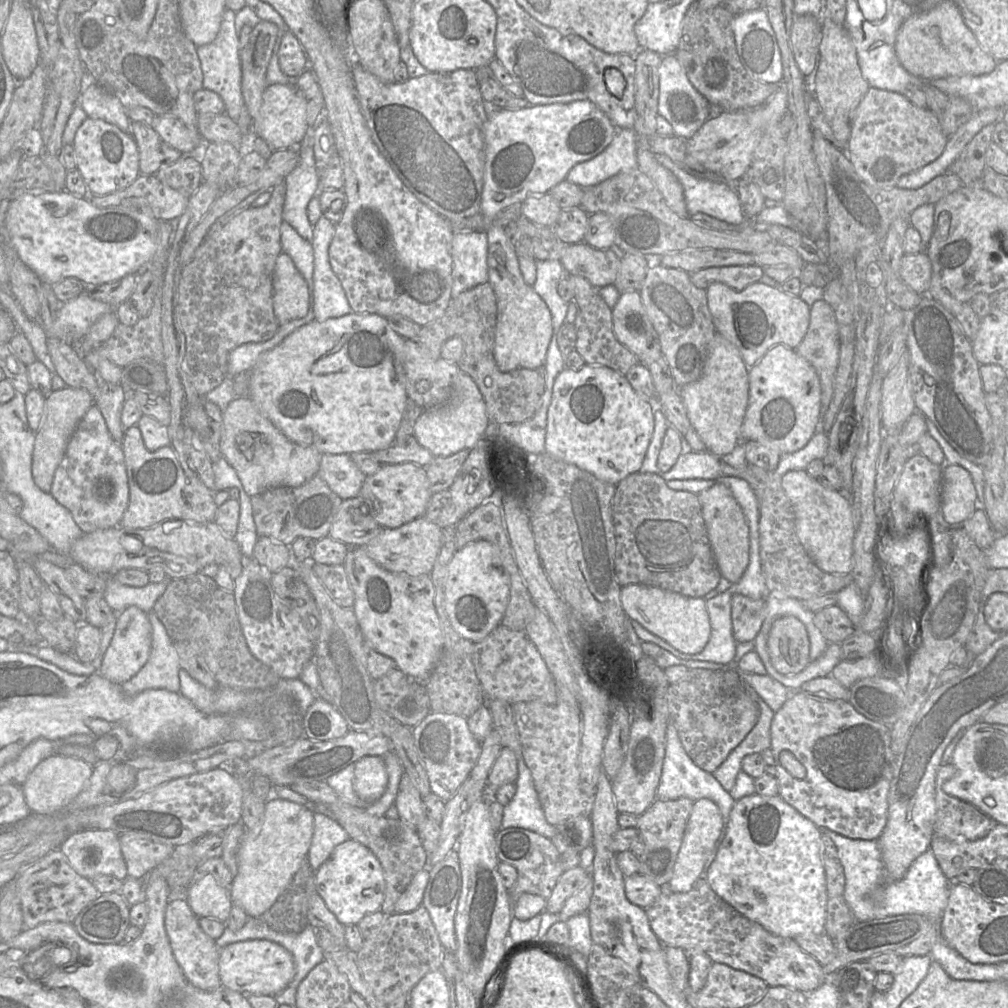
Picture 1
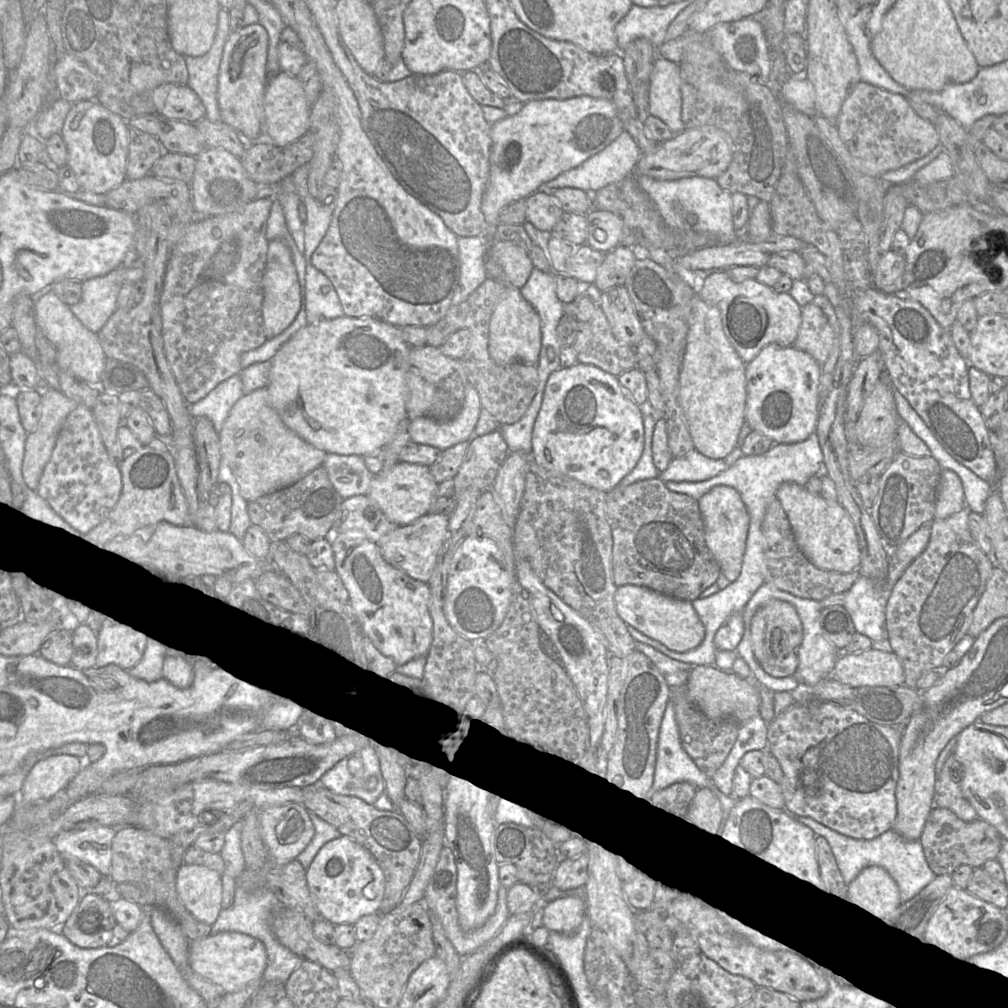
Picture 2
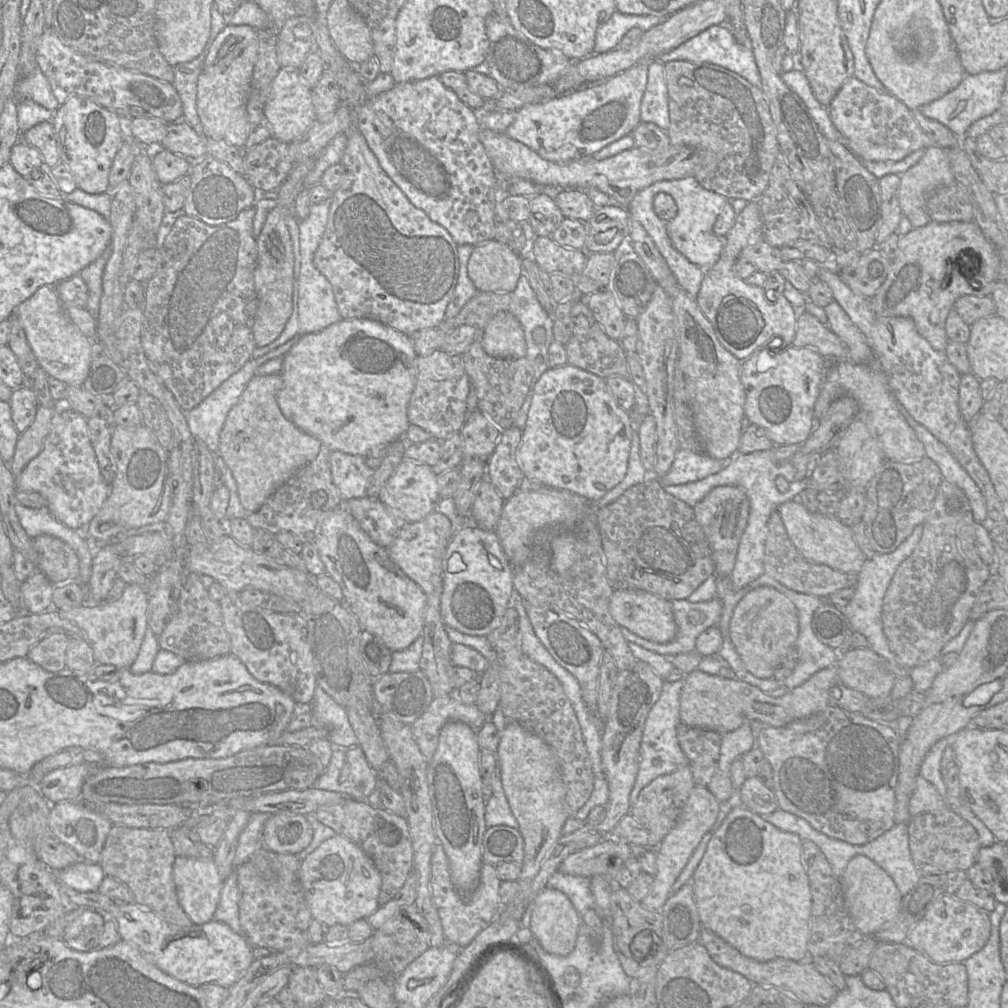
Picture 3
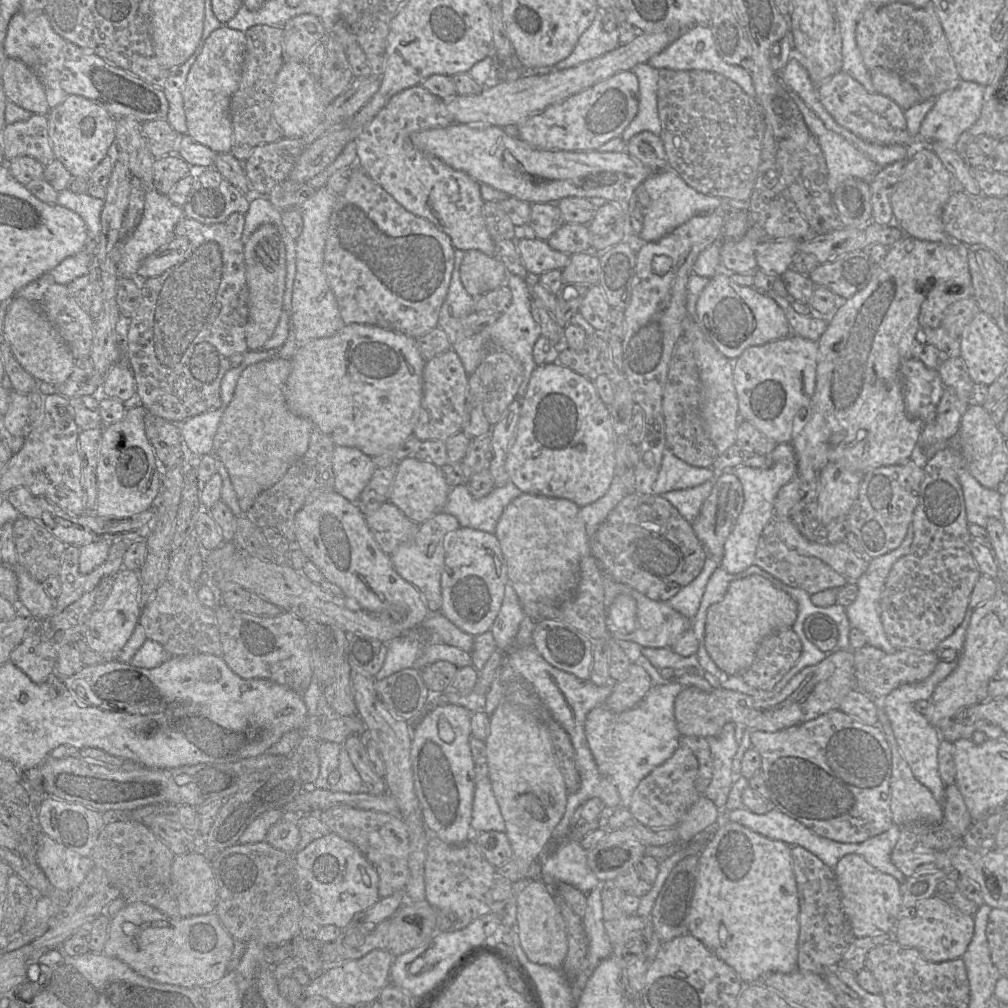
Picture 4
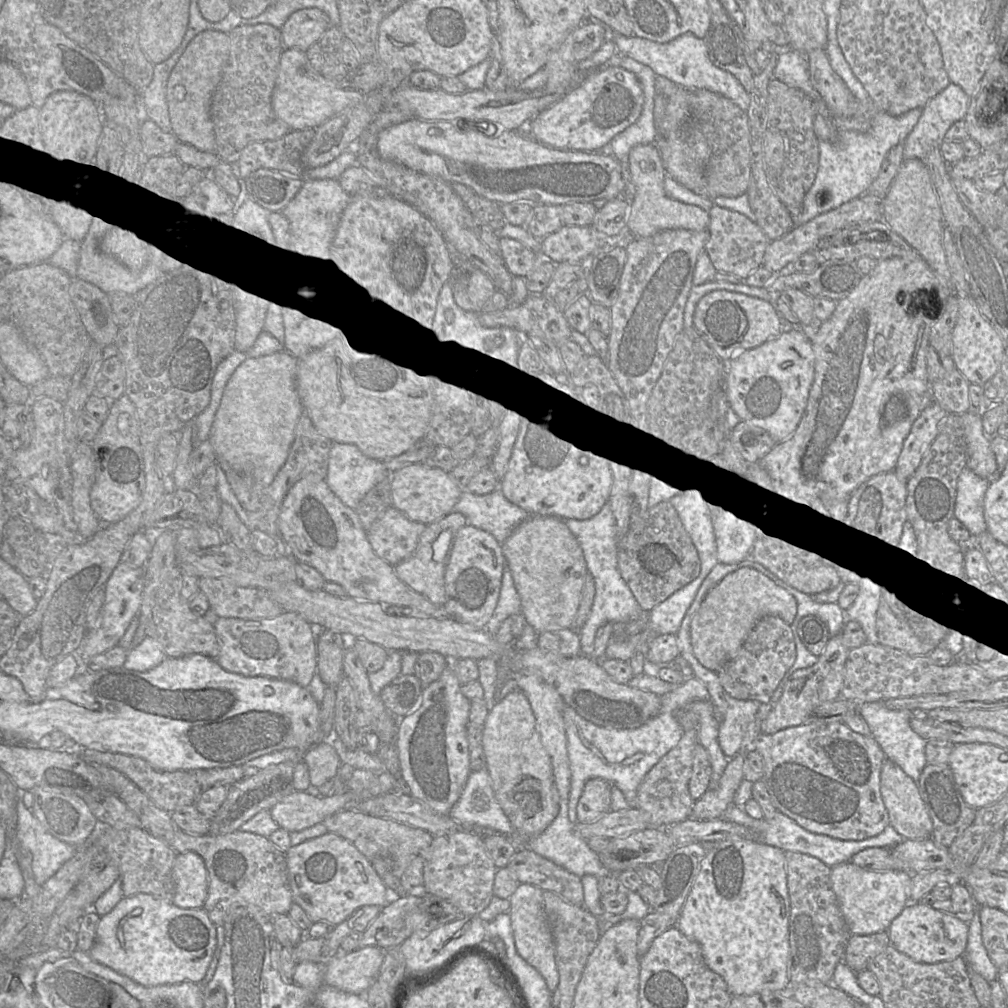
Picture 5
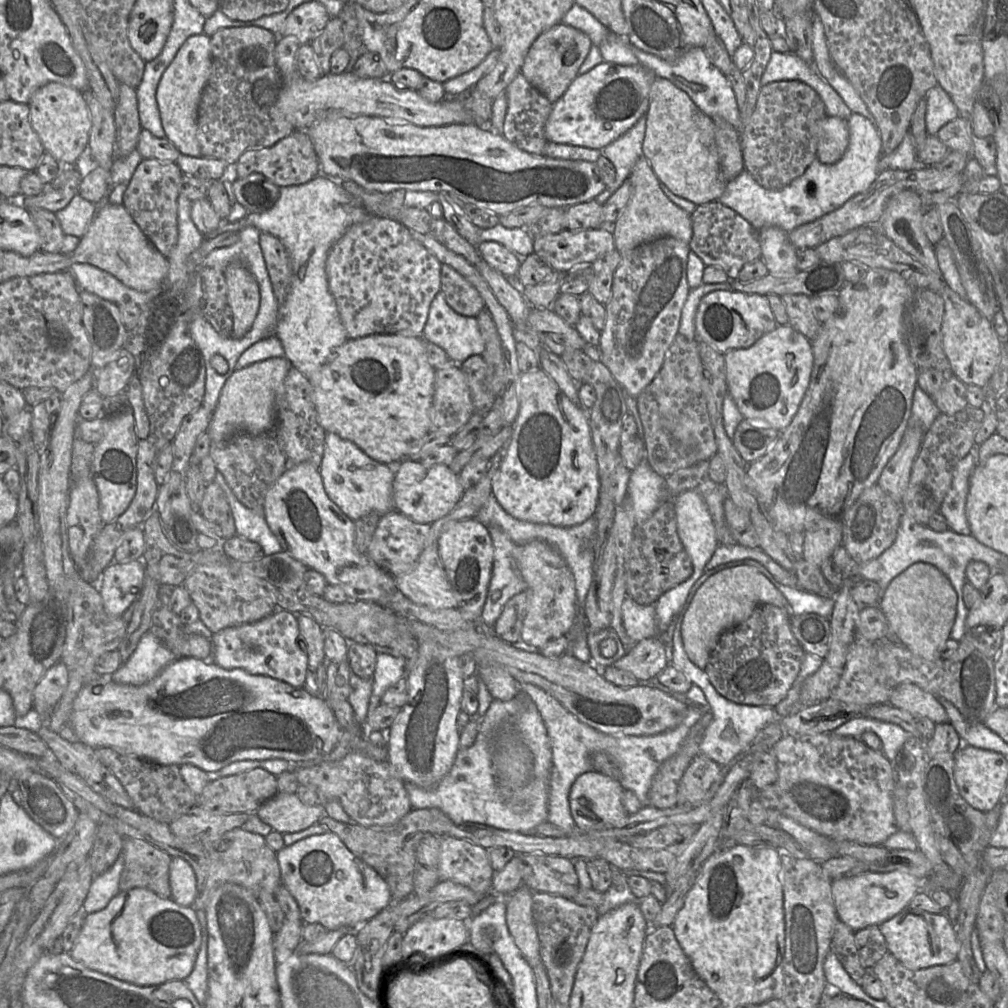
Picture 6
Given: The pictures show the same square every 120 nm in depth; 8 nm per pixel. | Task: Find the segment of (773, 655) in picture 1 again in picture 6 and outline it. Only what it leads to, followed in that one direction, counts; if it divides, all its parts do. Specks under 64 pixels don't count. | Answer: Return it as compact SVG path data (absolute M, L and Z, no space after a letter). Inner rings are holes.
M740 565L726 568L711 575L695 593L681 622L681 637L684 650L689 660L704 670L710 654L717 644L720 635L750 617L754 609L762 604L772 604L789 613L789 603L784 595L756 568Z

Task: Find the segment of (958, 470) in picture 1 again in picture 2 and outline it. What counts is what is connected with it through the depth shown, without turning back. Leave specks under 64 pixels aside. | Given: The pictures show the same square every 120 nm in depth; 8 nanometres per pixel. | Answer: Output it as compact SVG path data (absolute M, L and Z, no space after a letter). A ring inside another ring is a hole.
M943 469L937 485L935 518L947 518L964 506L967 505L960 477L952 470Z

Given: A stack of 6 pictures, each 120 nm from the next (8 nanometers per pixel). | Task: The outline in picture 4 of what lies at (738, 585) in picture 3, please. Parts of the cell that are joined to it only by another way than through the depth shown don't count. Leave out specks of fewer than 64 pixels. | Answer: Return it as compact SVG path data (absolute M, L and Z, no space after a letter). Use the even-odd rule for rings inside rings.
M791 443L776 444L770 453L773 465L770 468L737 466L725 470L735 475L742 484L744 505L735 525L724 544L721 566L730 574L738 574L754 564L759 538L764 527L774 520L774 504L779 489L797 477L796 456Z

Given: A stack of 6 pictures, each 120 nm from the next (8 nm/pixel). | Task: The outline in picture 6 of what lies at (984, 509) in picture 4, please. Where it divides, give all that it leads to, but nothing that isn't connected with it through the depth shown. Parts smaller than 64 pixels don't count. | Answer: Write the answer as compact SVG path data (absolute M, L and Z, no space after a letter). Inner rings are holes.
M976 449L958 462L954 469L951 487L940 506L939 512L945 517L949 529L958 534L970 535L966 516L966 500L969 492L970 476L978 465Z

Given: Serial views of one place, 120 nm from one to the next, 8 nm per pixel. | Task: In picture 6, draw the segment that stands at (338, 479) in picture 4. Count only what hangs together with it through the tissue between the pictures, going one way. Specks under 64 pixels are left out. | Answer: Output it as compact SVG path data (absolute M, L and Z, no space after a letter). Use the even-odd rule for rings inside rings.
M327 432L323 458L318 469L327 496L352 521L372 512L382 516L394 509L394 468L371 459L353 442Z

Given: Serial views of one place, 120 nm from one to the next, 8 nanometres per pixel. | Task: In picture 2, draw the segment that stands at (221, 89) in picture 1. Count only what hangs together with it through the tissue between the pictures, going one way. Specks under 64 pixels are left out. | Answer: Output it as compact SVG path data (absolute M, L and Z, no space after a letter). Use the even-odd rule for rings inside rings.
M220 9L217 31L209 51L199 57L185 57L188 70L187 86L199 96L206 108L205 118L212 122L221 121L217 101L218 74L230 32L229 11Z

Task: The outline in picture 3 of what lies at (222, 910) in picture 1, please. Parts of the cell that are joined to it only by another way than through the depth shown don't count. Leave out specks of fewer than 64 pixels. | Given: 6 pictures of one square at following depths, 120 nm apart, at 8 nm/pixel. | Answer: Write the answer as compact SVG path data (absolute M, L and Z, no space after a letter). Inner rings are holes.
M176 856L173 880L179 904L193 924L212 921L223 886L214 861Z

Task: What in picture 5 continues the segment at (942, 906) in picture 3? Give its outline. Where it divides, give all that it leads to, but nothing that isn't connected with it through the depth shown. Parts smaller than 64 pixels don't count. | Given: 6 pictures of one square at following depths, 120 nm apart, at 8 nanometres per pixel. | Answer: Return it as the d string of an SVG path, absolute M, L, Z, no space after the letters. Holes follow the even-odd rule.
M909 903L890 924L887 933L890 944L899 952L919 963L934 964L963 956L968 942L968 922L961 915L951 915L921 903Z

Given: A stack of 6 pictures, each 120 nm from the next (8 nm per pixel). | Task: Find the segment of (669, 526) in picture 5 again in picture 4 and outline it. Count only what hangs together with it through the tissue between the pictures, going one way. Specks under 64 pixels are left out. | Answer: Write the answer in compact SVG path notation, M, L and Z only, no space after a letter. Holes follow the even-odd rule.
M628 493L608 514L591 540L591 554L615 581L653 601L668 602L702 571L707 558L692 524L663 497Z

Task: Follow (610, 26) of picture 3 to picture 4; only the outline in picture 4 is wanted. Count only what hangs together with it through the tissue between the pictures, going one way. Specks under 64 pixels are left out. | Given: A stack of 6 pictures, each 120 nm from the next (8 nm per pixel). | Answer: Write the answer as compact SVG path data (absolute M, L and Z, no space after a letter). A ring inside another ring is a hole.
M598 10L591 25L579 37L571 54L558 62L552 69L564 70L583 62L598 58L619 46L619 32L615 29L607 32L603 29L604 11Z

